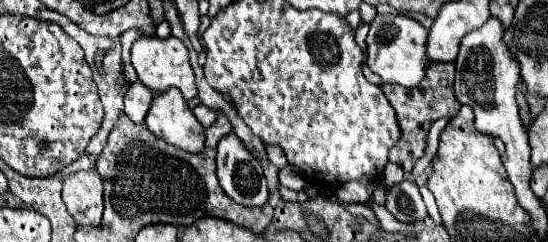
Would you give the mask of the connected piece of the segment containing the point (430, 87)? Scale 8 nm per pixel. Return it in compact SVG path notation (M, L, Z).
M429 63L423 81L417 87L407 89L407 87L397 87L393 83L381 85L385 97L389 99L391 107L397 113L397 121L401 127L401 139L393 145L393 151L389 151L389 159L393 163L399 163L407 173L413 169L415 161L423 157L425 139L431 123L441 117L453 117L461 107L453 95L453 79L455 79L455 63Z

